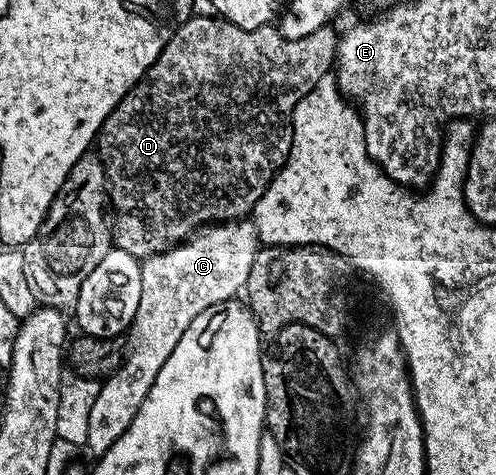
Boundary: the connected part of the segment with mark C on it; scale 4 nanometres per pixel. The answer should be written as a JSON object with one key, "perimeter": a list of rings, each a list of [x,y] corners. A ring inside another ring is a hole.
{"perimeter":[[[238,219],[206,228],[177,248],[169,250],[168,253],[151,255],[141,261],[139,307],[127,330],[129,345],[127,341],[121,366],[100,382],[95,403],[91,403],[91,411],[87,415],[87,439],[84,448],[90,449],[94,458],[104,455],[111,447],[111,443],[115,443],[115,439],[119,439],[119,435],[123,435],[123,431],[131,427],[131,419],[135,419],[139,407],[143,407],[143,399],[147,399],[147,391],[151,391],[159,371],[163,371],[163,363],[171,359],[171,351],[175,351],[175,343],[183,339],[183,331],[187,331],[187,327],[191,327],[191,323],[195,323],[195,319],[203,315],[207,307],[232,301],[244,290],[247,279],[251,275],[251,267],[257,258],[258,248],[257,228],[253,226],[252,220]]]}

